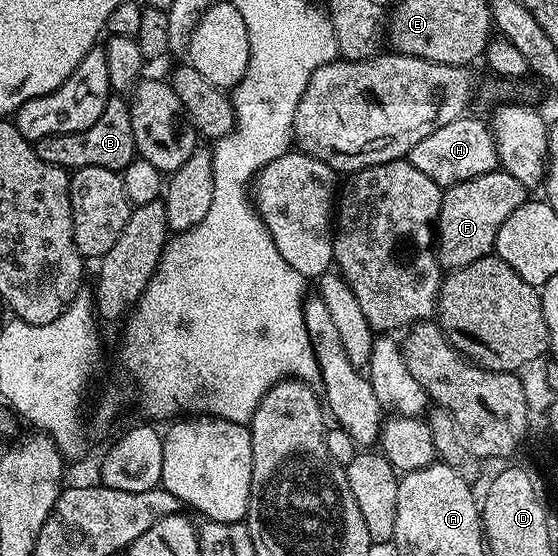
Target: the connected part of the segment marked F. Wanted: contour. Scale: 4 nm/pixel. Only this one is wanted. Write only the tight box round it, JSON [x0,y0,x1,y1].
[437,170,529,270]

